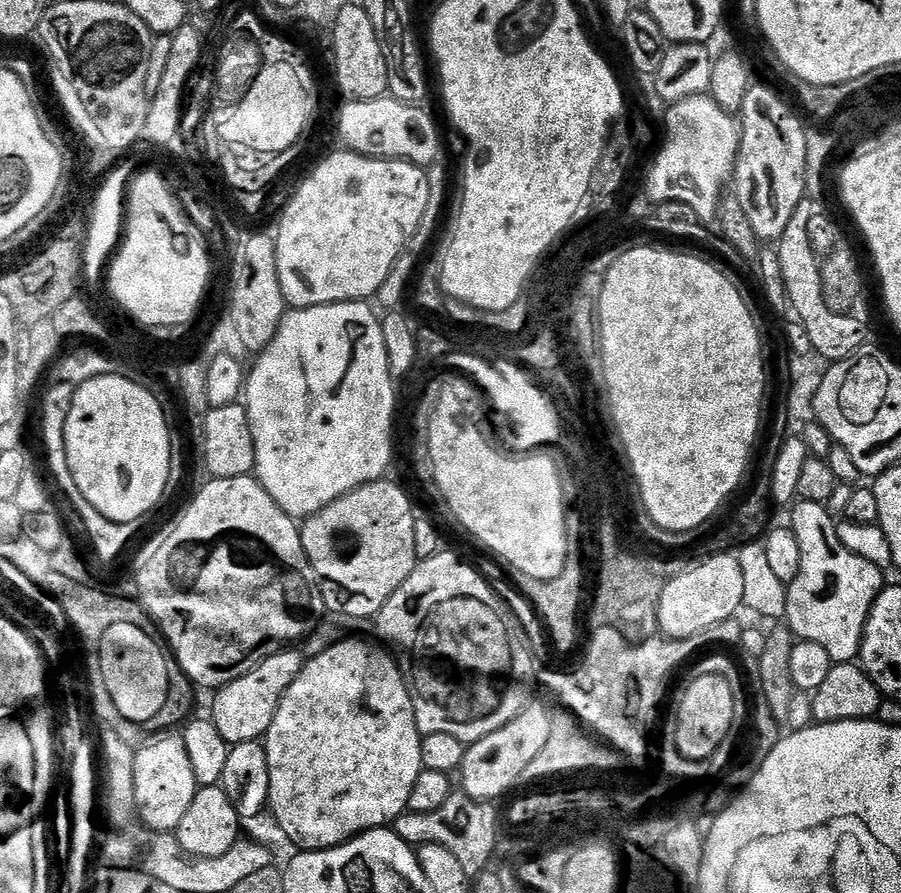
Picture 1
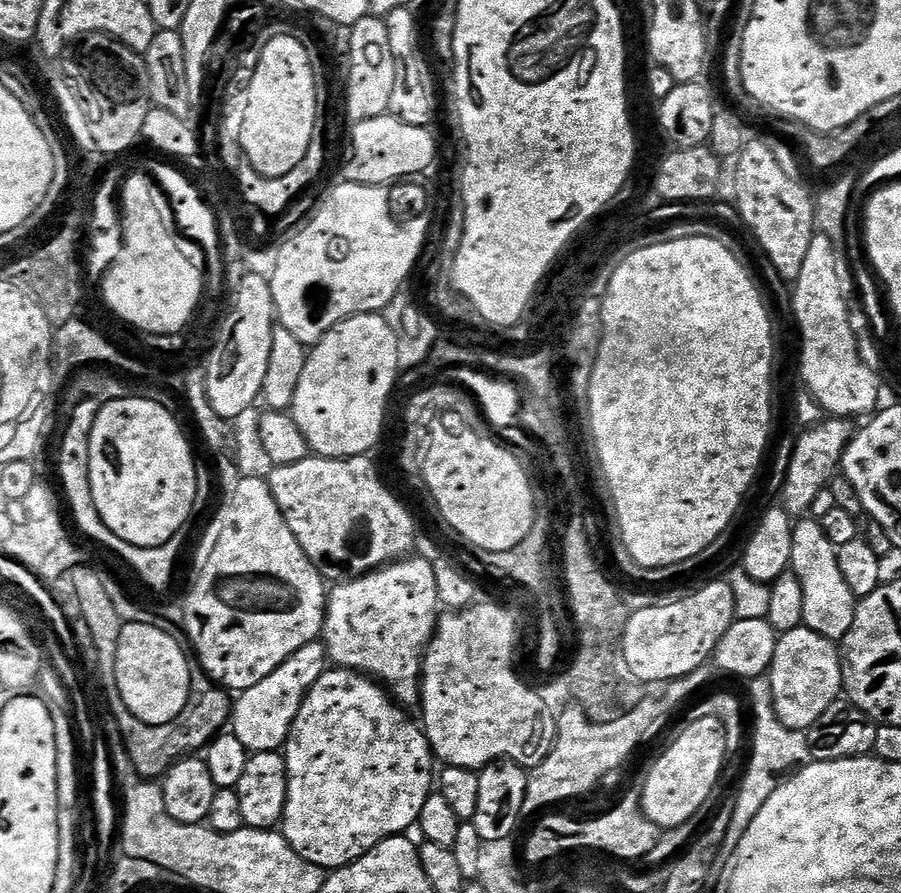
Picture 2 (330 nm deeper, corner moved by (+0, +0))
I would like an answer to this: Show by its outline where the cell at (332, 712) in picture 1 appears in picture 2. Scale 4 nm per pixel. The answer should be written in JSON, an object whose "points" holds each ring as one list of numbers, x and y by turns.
{"points":[[332,666,322,674,322,678,318,678,318,682,314,682,314,686,308,691,302,706,298,710,298,716,294,718,288,740,282,749,284,761,286,762,286,774,288,775,282,835,288,839,290,846,297,854,302,858,306,858,306,862,314,862,314,866,325,870,345,868,348,864,353,864,355,860,365,856,371,848,378,846,386,838,399,836,407,833,409,831,407,828,415,829,417,827,422,814,422,806,434,790,434,768,432,772,434,757,432,747,428,745,428,737,424,735,423,727,417,721,415,724,407,715,411,716,388,695,387,691,377,681,370,676,365,676,362,672]]}

